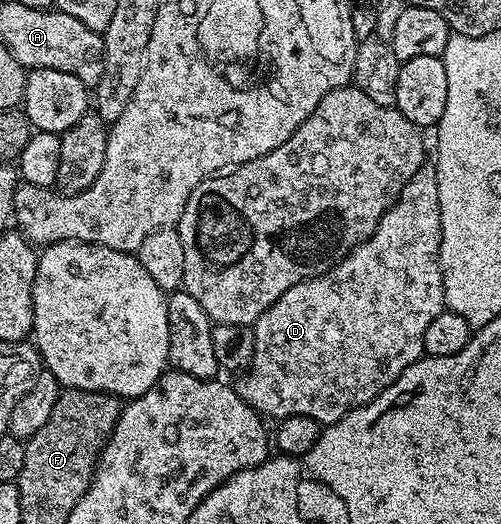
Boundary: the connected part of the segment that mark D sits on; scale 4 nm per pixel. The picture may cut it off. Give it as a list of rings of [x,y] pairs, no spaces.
[[[425,164],[420,167],[418,172],[414,172],[414,176],[409,182],[404,185],[402,192],[398,196],[396,204],[384,213],[382,220],[378,220],[378,228],[374,233],[368,237],[364,242],[358,243],[354,249],[346,255],[341,262],[337,262],[333,270],[327,270],[325,274],[320,274],[316,278],[311,278],[310,280],[302,280],[298,284],[294,284],[294,288],[290,288],[278,296],[278,300],[270,308],[266,308],[266,312],[262,312],[262,316],[258,321],[256,321],[254,327],[255,342],[253,344],[253,358],[252,362],[249,363],[246,370],[239,375],[240,386],[238,385],[238,393],[240,398],[247,404],[251,406],[257,414],[268,418],[274,417],[276,419],[289,418],[290,416],[306,416],[307,414],[312,417],[315,422],[321,424],[331,424],[342,420],[342,416],[346,416],[354,408],[358,408],[362,404],[366,404],[370,400],[374,400],[381,392],[388,387],[390,384],[394,384],[394,380],[398,380],[398,376],[402,376],[402,372],[406,372],[406,368],[410,368],[410,364],[414,364],[419,360],[419,358],[424,354],[424,337],[426,336],[426,328],[430,325],[430,320],[434,320],[434,316],[438,316],[442,311],[445,310],[444,304],[444,285],[442,284],[442,268],[440,267],[440,241],[442,240],[442,220],[440,219],[440,209],[438,208],[438,180],[436,179],[436,167],[432,164]]]

